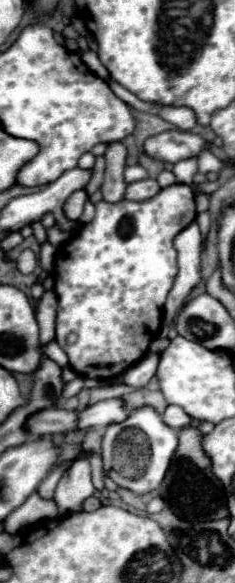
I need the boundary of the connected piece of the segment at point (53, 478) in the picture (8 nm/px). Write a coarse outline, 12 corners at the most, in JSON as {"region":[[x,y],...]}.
{"region":[[69,463],[55,467],[39,485],[43,499],[53,499],[57,481]]}

